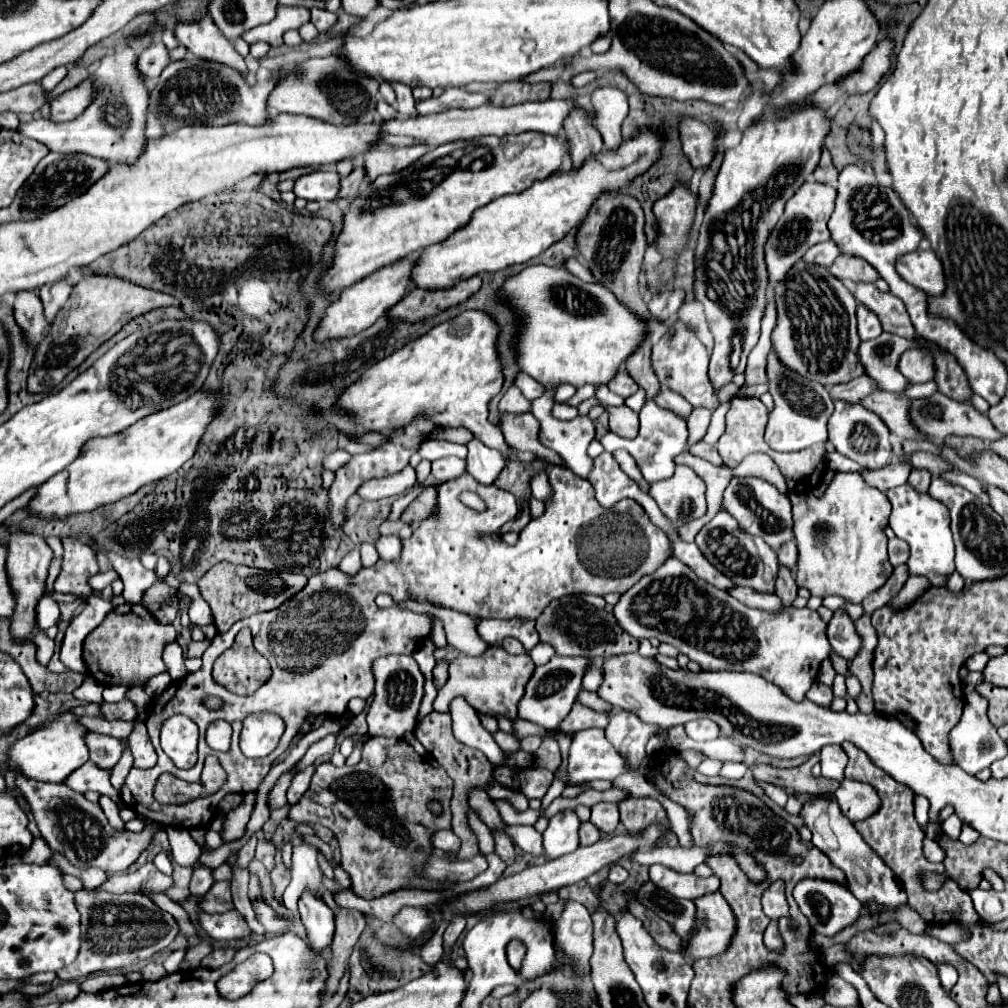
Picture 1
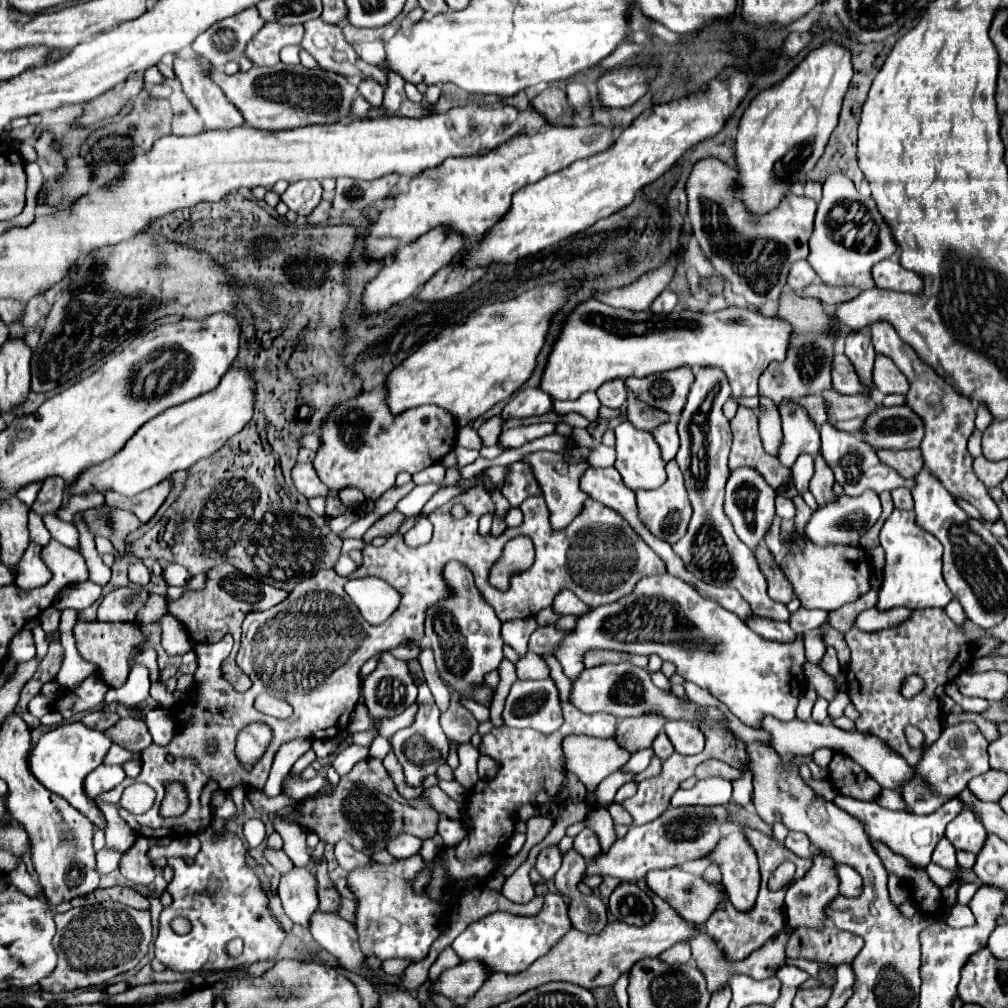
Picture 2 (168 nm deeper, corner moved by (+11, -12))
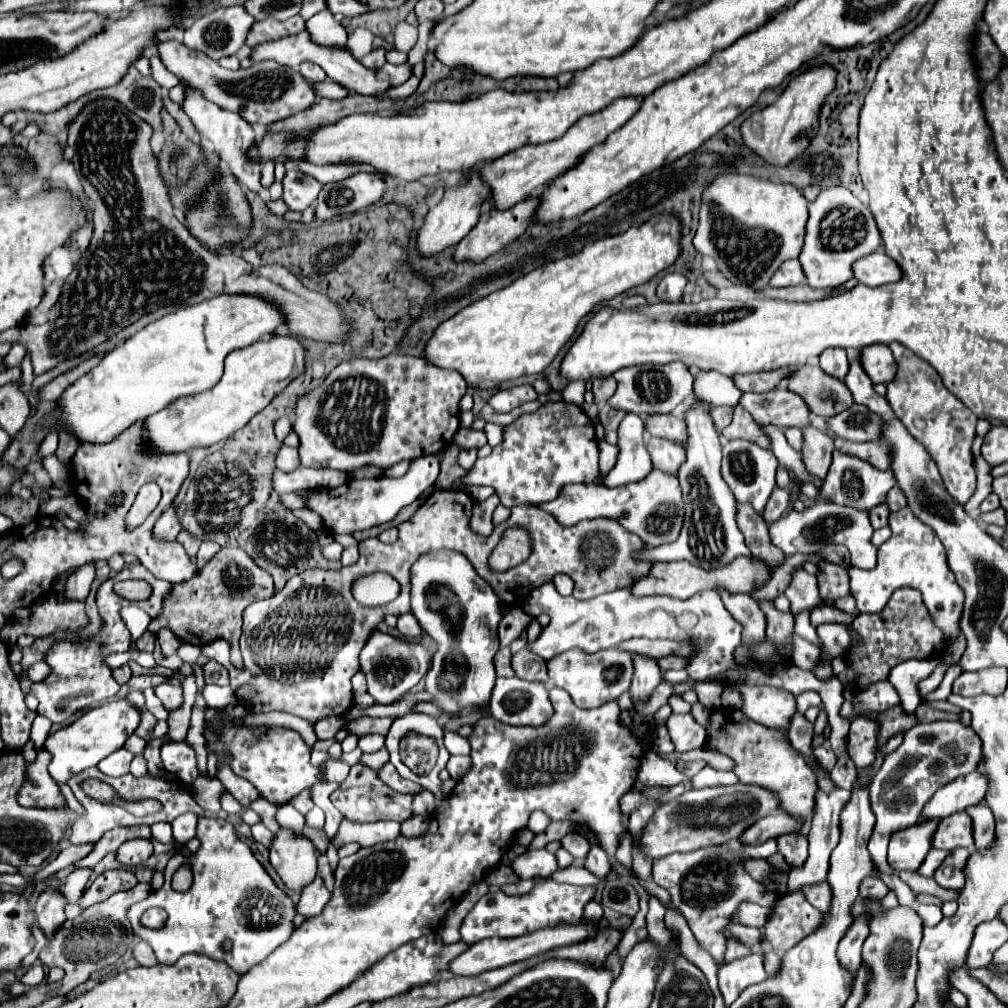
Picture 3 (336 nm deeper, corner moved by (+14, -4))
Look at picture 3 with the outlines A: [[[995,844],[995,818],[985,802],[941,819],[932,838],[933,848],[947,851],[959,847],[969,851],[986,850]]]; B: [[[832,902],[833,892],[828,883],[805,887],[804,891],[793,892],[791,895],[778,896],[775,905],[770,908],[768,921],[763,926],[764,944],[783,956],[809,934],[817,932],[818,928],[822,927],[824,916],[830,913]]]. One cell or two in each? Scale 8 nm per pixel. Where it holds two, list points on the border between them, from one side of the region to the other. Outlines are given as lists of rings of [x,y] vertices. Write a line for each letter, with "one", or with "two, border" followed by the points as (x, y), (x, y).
A: two, border (965, 810), (971, 819), (975, 848)
B: two, border (803, 891), (802, 893), (805, 897), (824, 915)

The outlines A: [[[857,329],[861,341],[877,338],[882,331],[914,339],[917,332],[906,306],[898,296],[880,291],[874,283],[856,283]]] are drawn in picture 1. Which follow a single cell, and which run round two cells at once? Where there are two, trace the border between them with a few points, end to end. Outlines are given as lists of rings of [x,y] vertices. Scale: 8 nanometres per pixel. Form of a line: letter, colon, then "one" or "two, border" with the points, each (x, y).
A: two, border (857, 303), (862, 303), (879, 319), (883, 330)

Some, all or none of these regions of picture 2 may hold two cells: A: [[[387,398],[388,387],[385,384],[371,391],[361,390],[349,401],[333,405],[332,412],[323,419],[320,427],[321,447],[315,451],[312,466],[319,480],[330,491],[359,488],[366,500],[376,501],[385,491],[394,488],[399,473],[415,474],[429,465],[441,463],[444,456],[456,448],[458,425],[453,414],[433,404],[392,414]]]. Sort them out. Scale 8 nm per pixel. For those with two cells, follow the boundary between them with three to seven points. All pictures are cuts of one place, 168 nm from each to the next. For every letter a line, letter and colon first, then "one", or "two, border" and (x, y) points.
A: one

